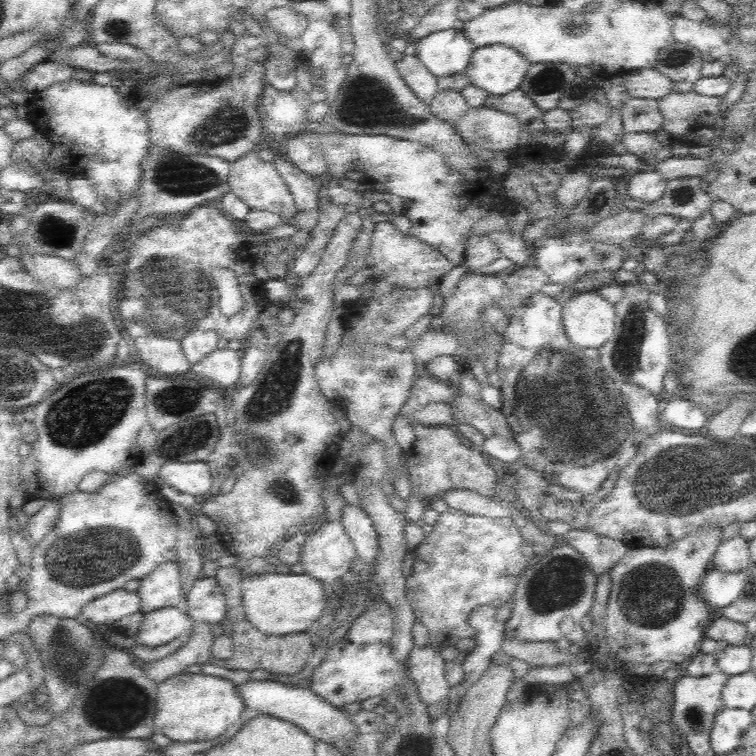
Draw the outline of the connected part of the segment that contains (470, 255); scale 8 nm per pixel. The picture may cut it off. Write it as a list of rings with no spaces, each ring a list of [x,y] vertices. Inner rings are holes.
[[[474,234],[466,242],[466,254],[464,254],[464,266],[468,270],[478,270],[484,266],[490,266],[494,260],[502,258],[502,252],[498,250],[496,242],[488,234]]]

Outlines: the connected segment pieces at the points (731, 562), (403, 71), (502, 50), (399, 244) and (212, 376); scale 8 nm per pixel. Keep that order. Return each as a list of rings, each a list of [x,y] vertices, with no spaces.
[[[740,534],[724,540],[712,558],[712,566],[722,572],[746,572],[750,566],[748,540]]]
[[[410,50],[404,54],[400,62],[396,62],[396,68],[404,82],[410,86],[410,90],[424,102],[432,102],[434,94],[438,92],[438,78],[434,78],[428,68],[420,62],[420,58]]]
[[[482,46],[474,50],[466,76],[472,86],[486,90],[492,96],[504,96],[520,88],[530,62],[508,46]]]
[[[392,218],[376,220],[376,228],[372,232],[372,246],[368,252],[366,266],[374,270],[374,280],[384,280],[390,282],[392,288],[426,288],[428,284],[440,284],[440,278],[448,274],[456,264],[452,264],[440,250],[434,246],[420,242],[416,236],[410,236],[404,228],[398,226],[398,222]]]
[[[230,348],[214,350],[212,354],[204,356],[200,364],[194,364],[192,372],[190,376],[196,376],[200,380],[210,380],[214,386],[234,388],[242,372],[242,352]]]

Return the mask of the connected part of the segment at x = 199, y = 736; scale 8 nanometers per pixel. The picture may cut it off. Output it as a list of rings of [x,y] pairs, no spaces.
[[[178,674],[158,684],[154,732],[164,734],[174,742],[196,742],[230,736],[246,710],[238,684],[226,680],[226,676],[202,676],[202,674]]]

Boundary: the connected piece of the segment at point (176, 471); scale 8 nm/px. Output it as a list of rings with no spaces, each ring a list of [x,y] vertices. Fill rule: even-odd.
[[[166,460],[160,468],[160,478],[166,486],[174,486],[184,496],[204,496],[208,498],[208,490],[212,488],[212,472],[208,462],[178,462]]]

